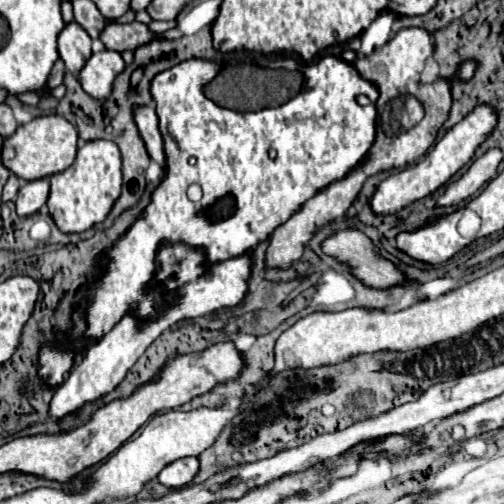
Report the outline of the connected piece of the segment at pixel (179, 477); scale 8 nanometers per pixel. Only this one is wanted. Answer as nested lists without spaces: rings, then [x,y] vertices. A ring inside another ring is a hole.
[[[198,458],[174,460],[172,464],[162,468],[162,472],[158,474],[158,482],[168,488],[182,488],[192,482],[196,472],[198,472]]]

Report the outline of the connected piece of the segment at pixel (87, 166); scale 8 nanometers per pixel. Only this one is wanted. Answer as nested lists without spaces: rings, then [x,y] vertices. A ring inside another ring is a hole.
[[[92,140],[86,142],[74,160],[74,164],[50,176],[50,198],[48,210],[60,232],[64,234],[82,234],[94,224],[104,222],[112,204],[118,200],[122,190],[122,164],[120,150],[110,140]]]

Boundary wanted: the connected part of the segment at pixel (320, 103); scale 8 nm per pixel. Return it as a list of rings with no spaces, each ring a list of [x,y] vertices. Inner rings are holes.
[[[334,56],[308,62],[307,73],[302,73],[305,80],[300,96],[288,100],[288,104],[277,108],[264,108],[258,112],[234,112],[212,104],[212,100],[208,100],[202,90],[218,73],[217,62],[192,58],[166,72],[160,72],[152,80],[152,98],[156,102],[156,114],[160,118],[160,132],[164,138],[168,166],[166,178],[154,190],[152,202],[144,210],[142,218],[138,218],[128,228],[128,232],[108,250],[110,262],[104,276],[90,282],[88,298],[92,300],[92,304],[86,310],[86,336],[92,340],[100,340],[128,310],[136,310],[140,318],[156,318],[158,306],[162,306],[166,300],[172,300],[172,290],[176,288],[176,282],[168,284],[168,294],[162,294],[158,290],[148,292],[150,274],[156,270],[154,258],[160,242],[186,242],[188,246],[202,248],[210,262],[236,258],[266,240],[276,226],[286,222],[318,190],[332,184],[334,180],[344,178],[352,168],[356,168],[374,142],[374,104],[378,100],[378,90],[372,82],[364,80],[354,66]],[[358,94],[366,94],[370,98],[370,106],[360,106],[356,102]],[[270,148],[276,150],[276,158],[268,156]],[[190,184],[198,184],[202,188],[202,198],[198,202],[192,202],[186,194]]]

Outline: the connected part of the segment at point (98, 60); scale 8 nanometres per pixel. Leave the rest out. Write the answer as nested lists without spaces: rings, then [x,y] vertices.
[[[102,50],[90,56],[82,72],[78,74],[82,88],[96,100],[106,100],[112,94],[112,84],[126,64],[118,52]]]

